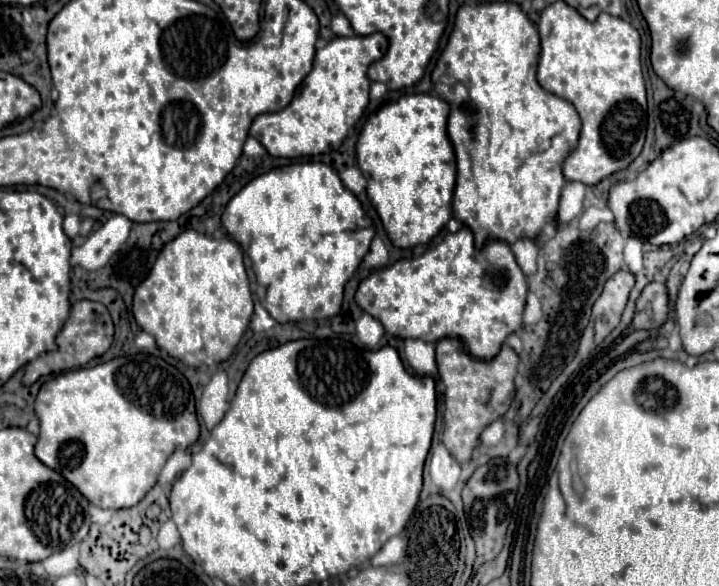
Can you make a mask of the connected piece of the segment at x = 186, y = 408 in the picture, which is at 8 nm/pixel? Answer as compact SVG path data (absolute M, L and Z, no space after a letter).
M148 353L116 357L94 367L80 367L56 375L40 387L34 411L40 419L34 455L76 485L92 505L102 509L134 507L154 487L166 459L176 449L188 449L196 443L200 433L190 383L176 367Z

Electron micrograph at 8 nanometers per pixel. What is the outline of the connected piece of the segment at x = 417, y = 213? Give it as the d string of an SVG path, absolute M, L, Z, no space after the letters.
M426 93L402 95L398 101L384 105L376 113L372 113L362 127L362 133L356 143L358 167L366 177L368 197L378 211L382 225L396 247L412 247L418 243L428 243L436 237L452 217L452 193L456 181L456 159L452 145L446 135L450 105Z

